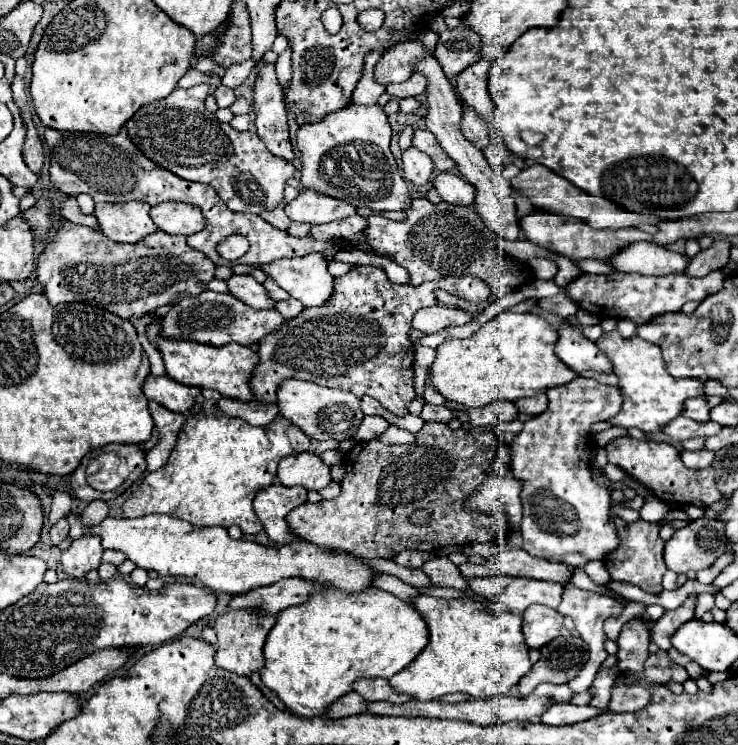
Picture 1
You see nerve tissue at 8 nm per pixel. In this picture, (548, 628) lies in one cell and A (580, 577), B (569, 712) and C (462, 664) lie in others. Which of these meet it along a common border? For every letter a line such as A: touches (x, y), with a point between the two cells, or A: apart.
A: apart
B: apart
C: touches (522, 633)

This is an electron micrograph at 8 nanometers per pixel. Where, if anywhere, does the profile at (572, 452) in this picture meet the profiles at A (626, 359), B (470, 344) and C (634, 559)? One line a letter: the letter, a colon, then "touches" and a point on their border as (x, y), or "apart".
A: touches (621, 404)
B: touches (561, 384)
C: touches (617, 535)

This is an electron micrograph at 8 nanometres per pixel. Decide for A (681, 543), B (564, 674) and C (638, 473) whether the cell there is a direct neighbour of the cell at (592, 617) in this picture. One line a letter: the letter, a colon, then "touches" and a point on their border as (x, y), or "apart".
A: apart
B: touches (583, 666)
C: apart

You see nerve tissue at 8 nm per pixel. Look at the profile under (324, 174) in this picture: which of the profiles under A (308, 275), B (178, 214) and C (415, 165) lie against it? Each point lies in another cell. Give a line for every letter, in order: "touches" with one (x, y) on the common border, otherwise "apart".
A: apart
B: apart
C: touches (401, 173)

